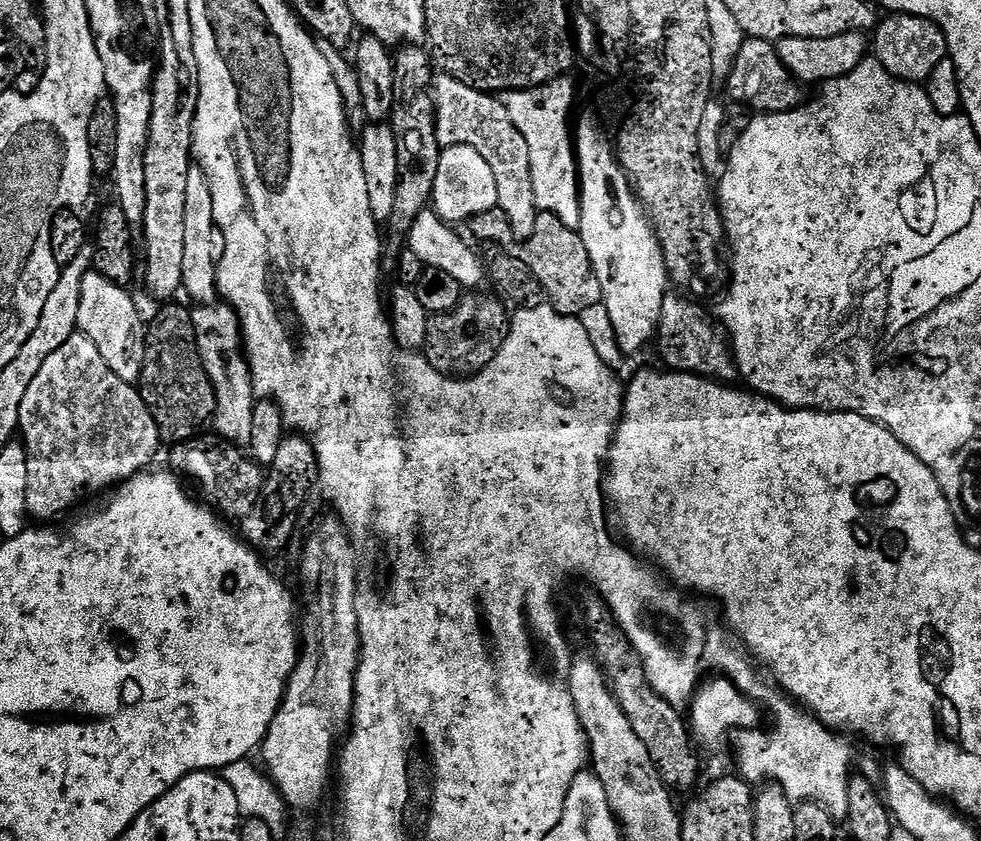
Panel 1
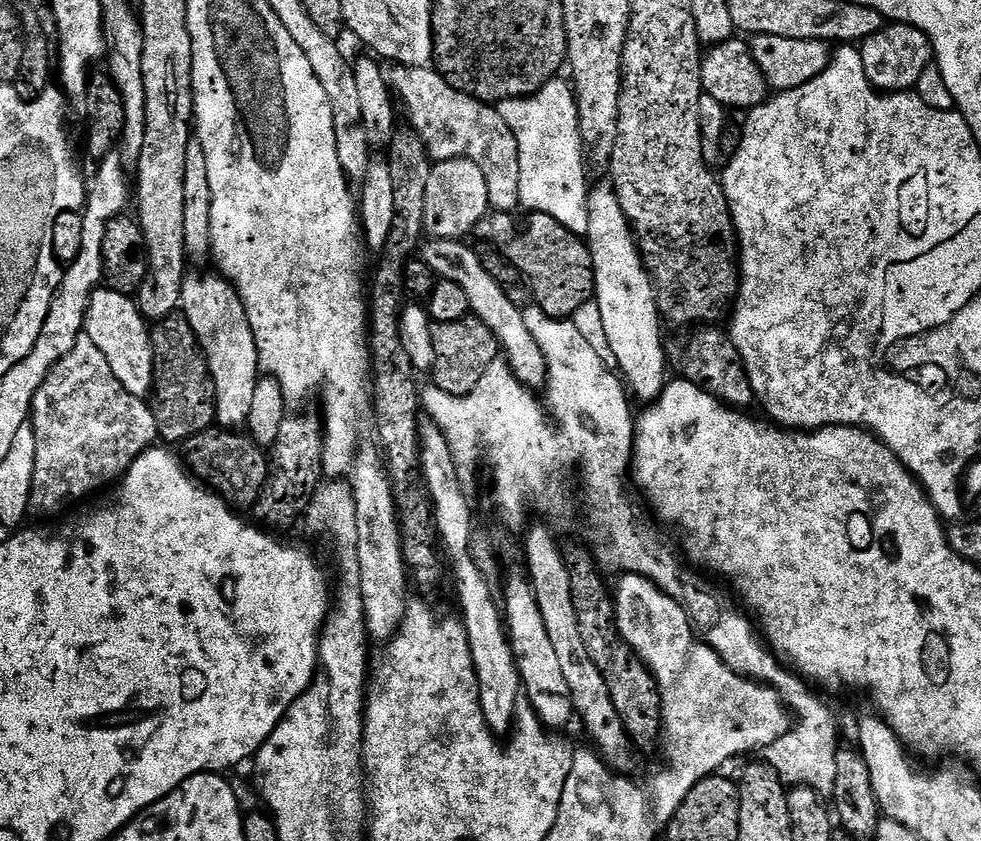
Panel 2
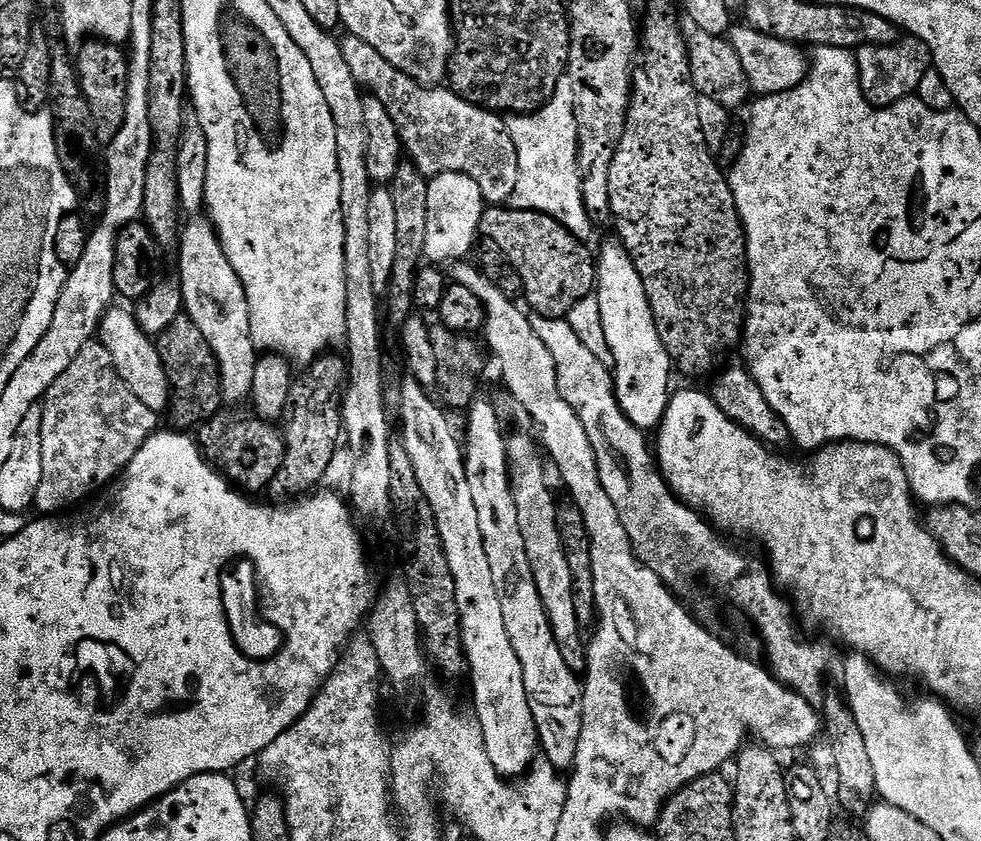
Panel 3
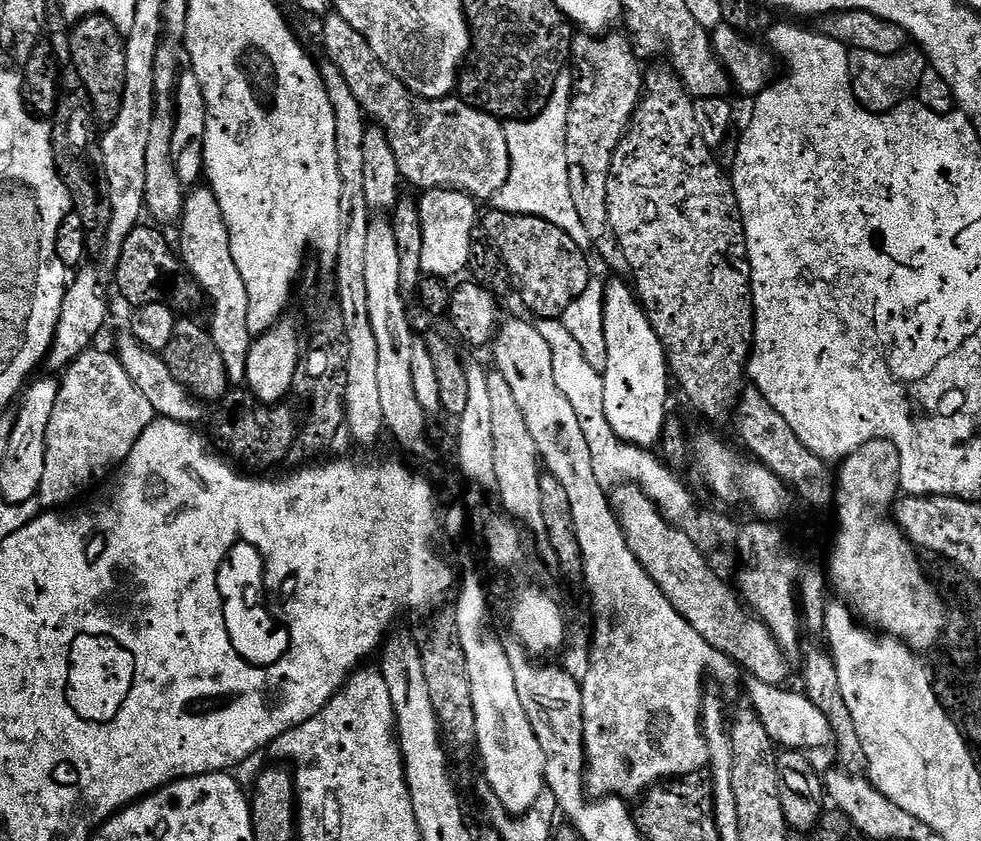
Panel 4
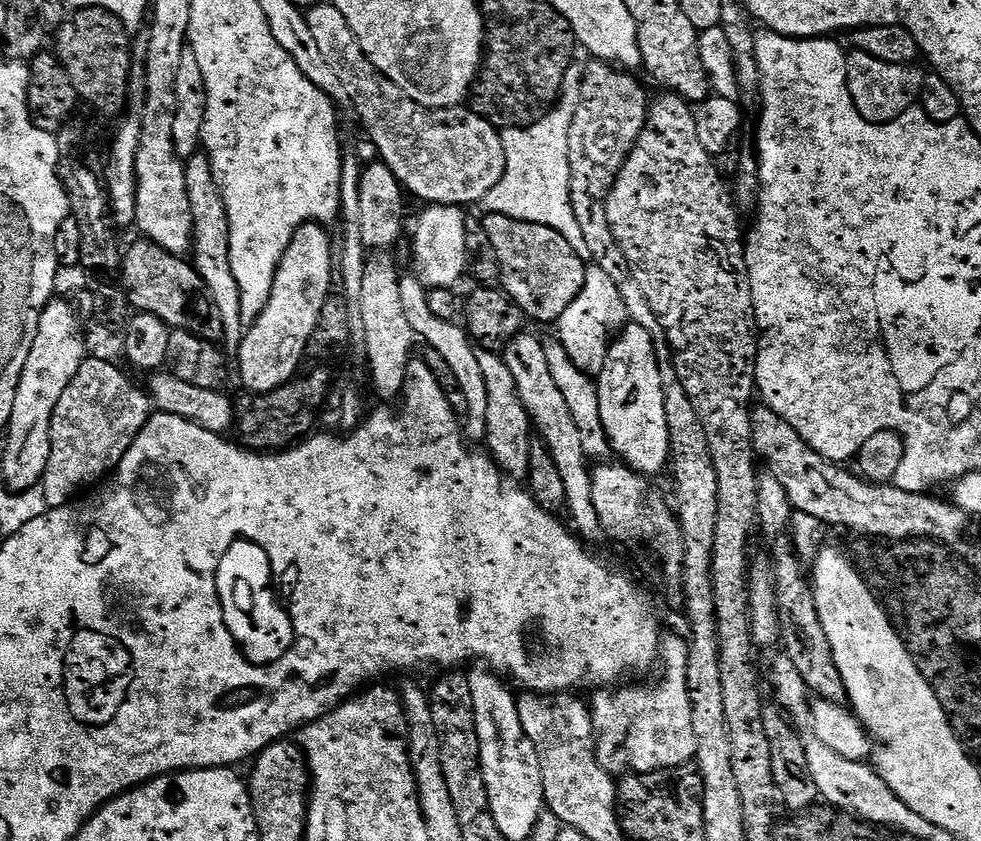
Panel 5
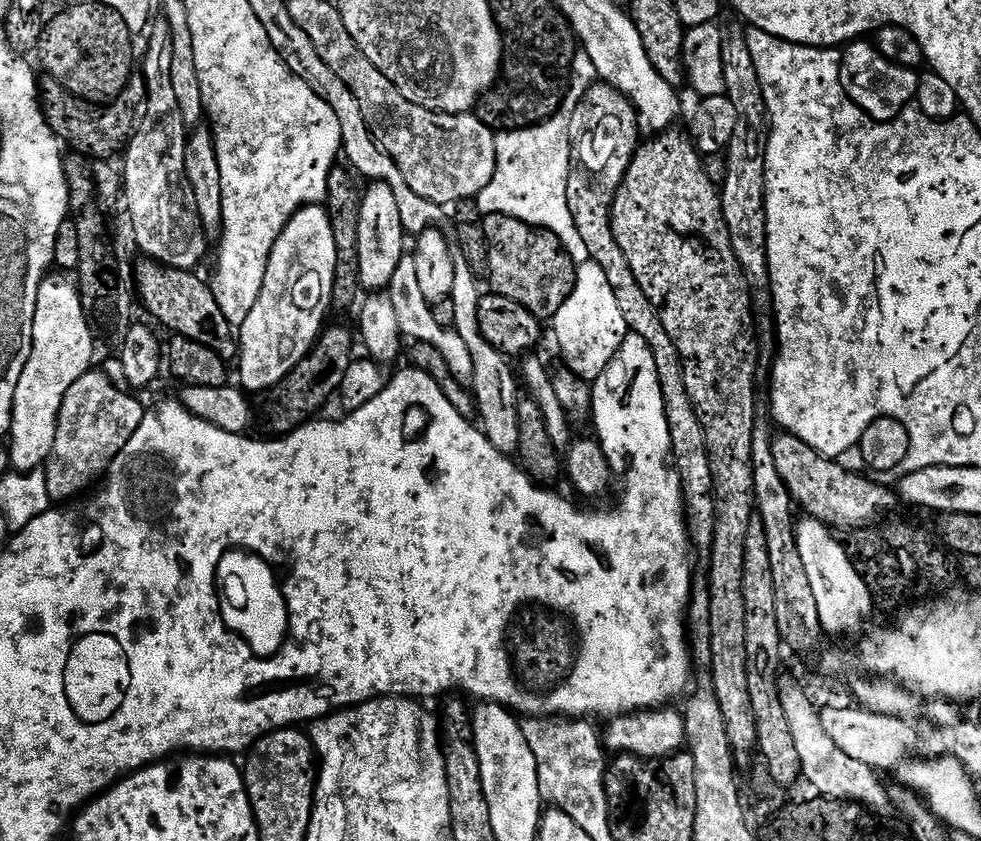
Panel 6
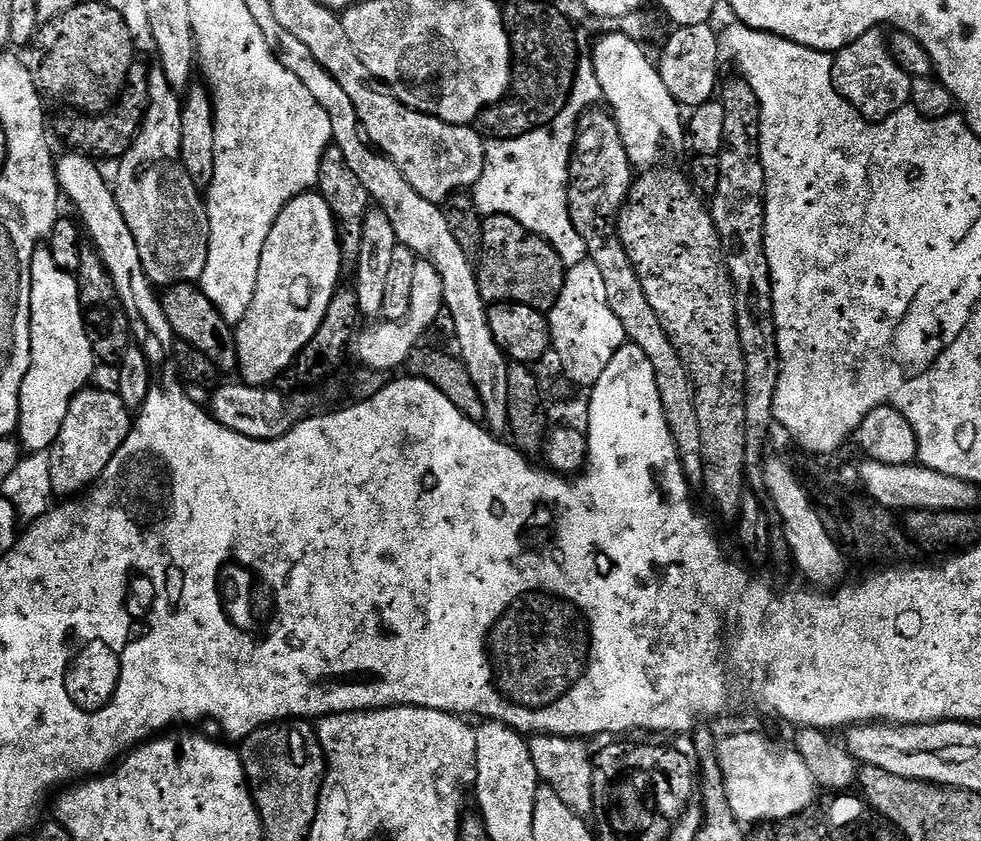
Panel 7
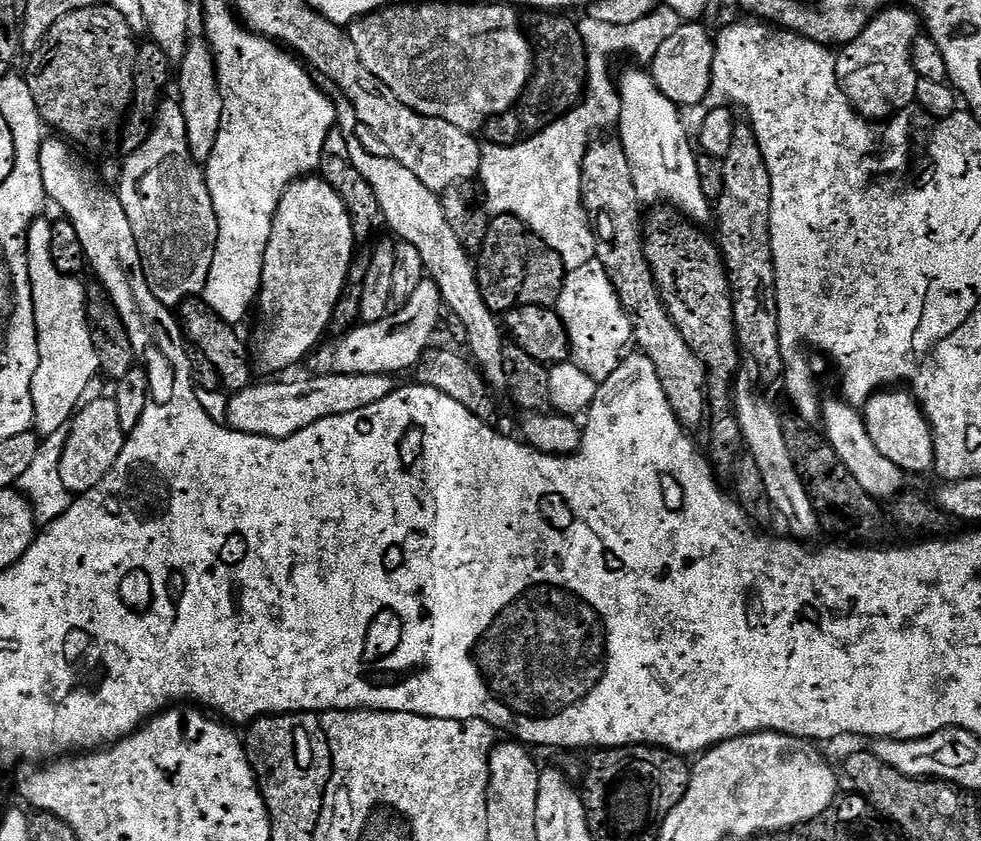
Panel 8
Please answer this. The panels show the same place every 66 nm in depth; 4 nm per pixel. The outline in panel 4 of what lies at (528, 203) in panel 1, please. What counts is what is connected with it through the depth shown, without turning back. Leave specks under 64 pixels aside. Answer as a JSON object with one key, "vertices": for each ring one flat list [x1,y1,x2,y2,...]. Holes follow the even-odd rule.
{"vertices":[[328,14,323,17,324,29,320,32,320,40,324,43,324,52,327,63,335,64,342,74,346,86,354,98,358,100,361,110,369,121,375,122,390,142,390,150,394,150,394,158,398,162,401,181,413,184,419,190,433,188,454,188,468,193,469,196,480,202,491,201,492,197,506,186,506,178,510,174,510,150,506,146,504,125,495,116,480,112,470,107,459,98,447,100,422,100,412,95,405,88,404,83,384,69,370,46,354,26,350,26,341,16]]}

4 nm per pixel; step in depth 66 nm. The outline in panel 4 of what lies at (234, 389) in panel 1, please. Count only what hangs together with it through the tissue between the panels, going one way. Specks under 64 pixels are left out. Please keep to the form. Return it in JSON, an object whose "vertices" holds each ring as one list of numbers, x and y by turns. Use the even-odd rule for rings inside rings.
{"vertices":[[196,186,185,195,184,215,178,221,179,228,178,259,183,271,196,281,207,303,212,303,210,335,214,346,218,346,218,354,222,354,229,381,236,386,243,385,248,347,254,339,253,333,248,330,248,291,238,274,238,266,234,266,224,215,211,188]]}

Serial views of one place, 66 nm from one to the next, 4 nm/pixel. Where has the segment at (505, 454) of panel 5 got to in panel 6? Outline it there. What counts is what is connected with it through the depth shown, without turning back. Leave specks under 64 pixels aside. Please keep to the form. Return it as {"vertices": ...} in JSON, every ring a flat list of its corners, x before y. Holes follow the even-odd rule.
{"vertices":[[462,258,457,259,451,295,455,309,453,328,462,338,462,342,466,342,466,347,470,350,470,359,474,362,470,391,476,401,478,424,484,437,496,449,512,454,516,452,518,446,518,406,522,399,522,392,518,387,517,373,515,376,511,366,508,365,511,364,509,357,501,354,494,346,490,346,486,338,482,338,482,330,478,326,478,302,481,295,482,289,476,285,476,276,472,273,471,266]]}

